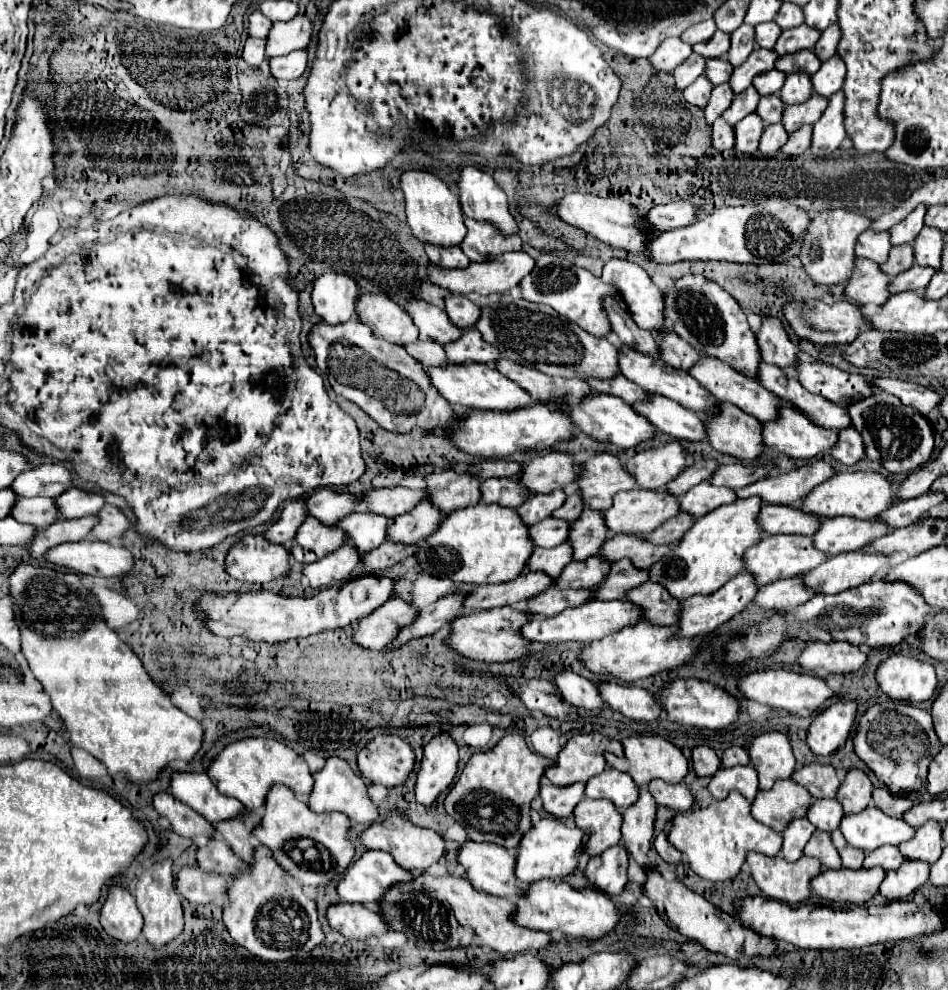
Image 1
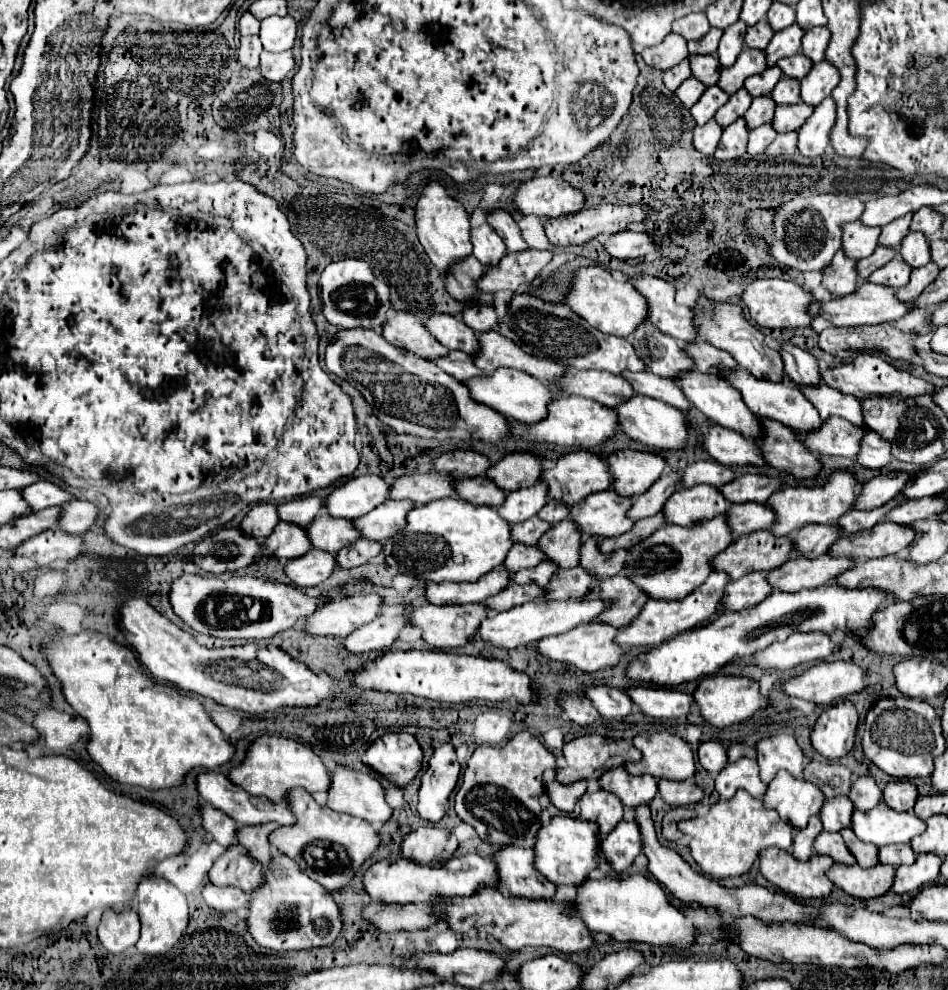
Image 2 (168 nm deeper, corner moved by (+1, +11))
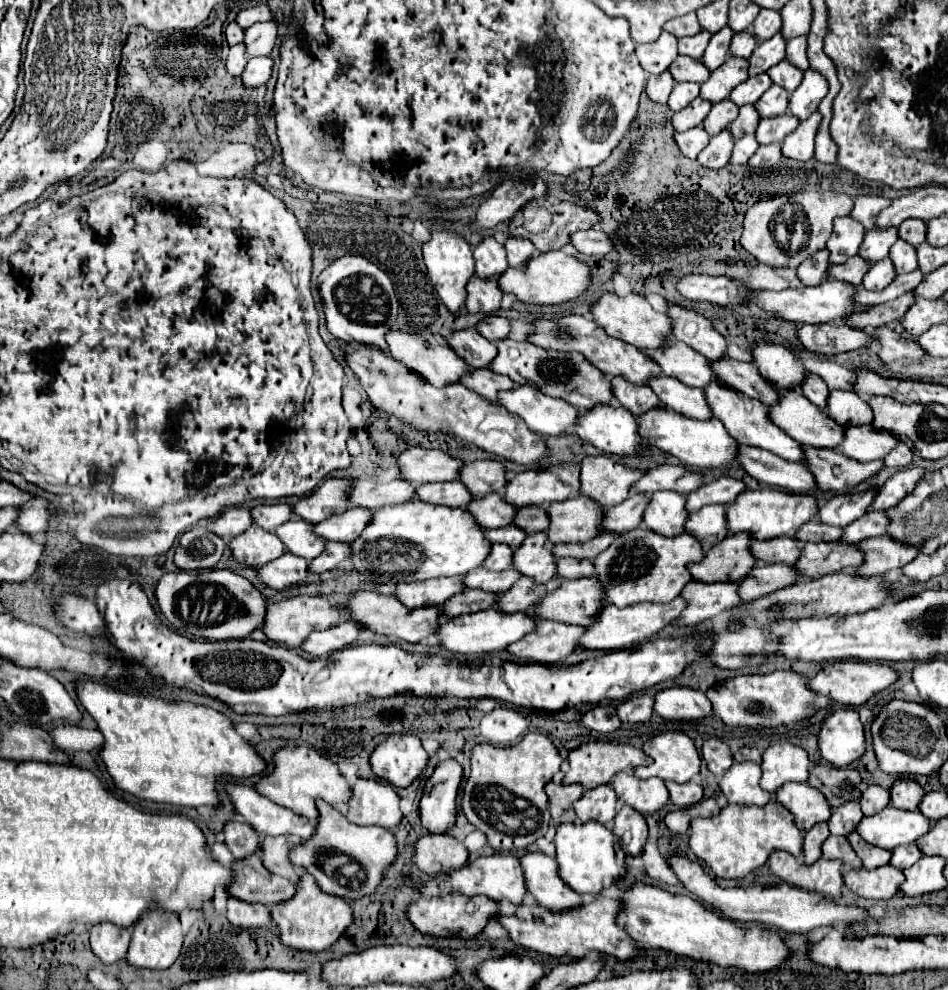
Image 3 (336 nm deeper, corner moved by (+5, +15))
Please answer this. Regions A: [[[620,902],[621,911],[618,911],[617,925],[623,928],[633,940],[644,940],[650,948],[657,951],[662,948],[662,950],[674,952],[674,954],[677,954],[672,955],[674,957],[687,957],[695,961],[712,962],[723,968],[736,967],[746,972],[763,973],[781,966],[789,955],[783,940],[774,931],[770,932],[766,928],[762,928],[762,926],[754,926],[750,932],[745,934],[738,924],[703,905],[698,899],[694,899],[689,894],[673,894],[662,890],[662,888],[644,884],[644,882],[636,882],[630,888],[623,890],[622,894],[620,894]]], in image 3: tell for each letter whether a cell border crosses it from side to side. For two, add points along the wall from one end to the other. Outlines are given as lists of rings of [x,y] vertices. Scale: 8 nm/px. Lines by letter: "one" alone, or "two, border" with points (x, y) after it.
A: one

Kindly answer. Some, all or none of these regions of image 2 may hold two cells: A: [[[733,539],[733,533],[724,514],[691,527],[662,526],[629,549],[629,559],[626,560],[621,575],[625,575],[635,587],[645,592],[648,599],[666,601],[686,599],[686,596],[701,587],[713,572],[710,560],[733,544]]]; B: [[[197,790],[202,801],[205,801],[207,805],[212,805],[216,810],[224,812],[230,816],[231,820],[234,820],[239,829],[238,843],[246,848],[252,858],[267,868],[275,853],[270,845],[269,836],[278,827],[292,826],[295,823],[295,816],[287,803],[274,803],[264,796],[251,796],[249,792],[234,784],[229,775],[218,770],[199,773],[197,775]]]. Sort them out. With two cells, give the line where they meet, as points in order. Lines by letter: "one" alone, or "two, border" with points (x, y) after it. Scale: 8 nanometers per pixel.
A: one
B: two, border (279, 826), (274, 821), (270, 821), (258, 825), (248, 825), (239, 829)

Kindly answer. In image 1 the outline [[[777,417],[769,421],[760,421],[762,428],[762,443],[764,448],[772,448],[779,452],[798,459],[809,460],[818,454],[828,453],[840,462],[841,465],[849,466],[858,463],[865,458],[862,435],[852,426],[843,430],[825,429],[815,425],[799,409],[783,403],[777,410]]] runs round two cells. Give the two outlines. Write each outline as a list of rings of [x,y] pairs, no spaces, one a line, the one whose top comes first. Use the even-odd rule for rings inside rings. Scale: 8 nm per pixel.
[[[783,403],[776,413],[775,419],[760,421],[762,443],[765,449],[772,448],[792,458],[809,460],[818,454],[829,452],[835,446],[835,442],[838,442],[838,430],[815,425],[799,409],[787,403]]]
[[[852,426],[838,430],[838,442],[827,452],[841,465],[849,466],[865,458],[862,435]]]

